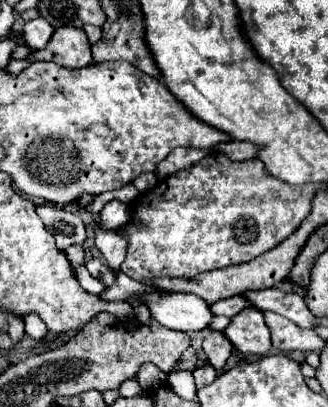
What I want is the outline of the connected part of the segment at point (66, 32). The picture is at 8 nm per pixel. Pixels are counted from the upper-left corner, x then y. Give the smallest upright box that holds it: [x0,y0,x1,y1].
[35,26,91,68]

